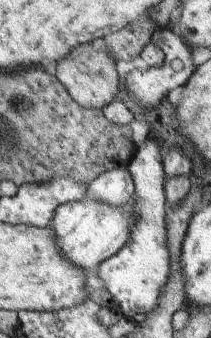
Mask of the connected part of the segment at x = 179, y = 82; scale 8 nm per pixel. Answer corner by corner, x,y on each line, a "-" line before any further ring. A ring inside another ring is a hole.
171,30
167,31
167,47
185,47
185,61
171,63
164,59
161,65
150,67
147,71
128,73
129,97
145,108
158,105
171,90
180,90
195,71
186,43

